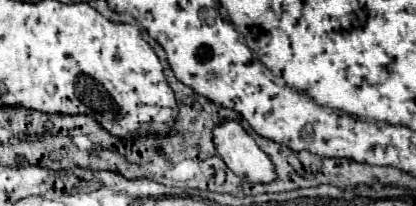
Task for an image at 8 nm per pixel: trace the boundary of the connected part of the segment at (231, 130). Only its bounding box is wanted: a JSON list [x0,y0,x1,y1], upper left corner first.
[214,122,276,184]

